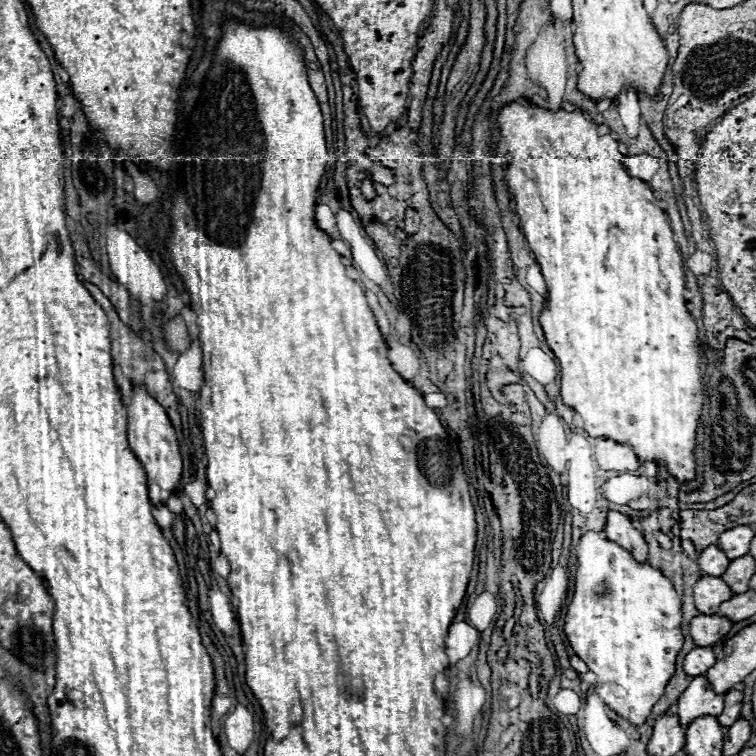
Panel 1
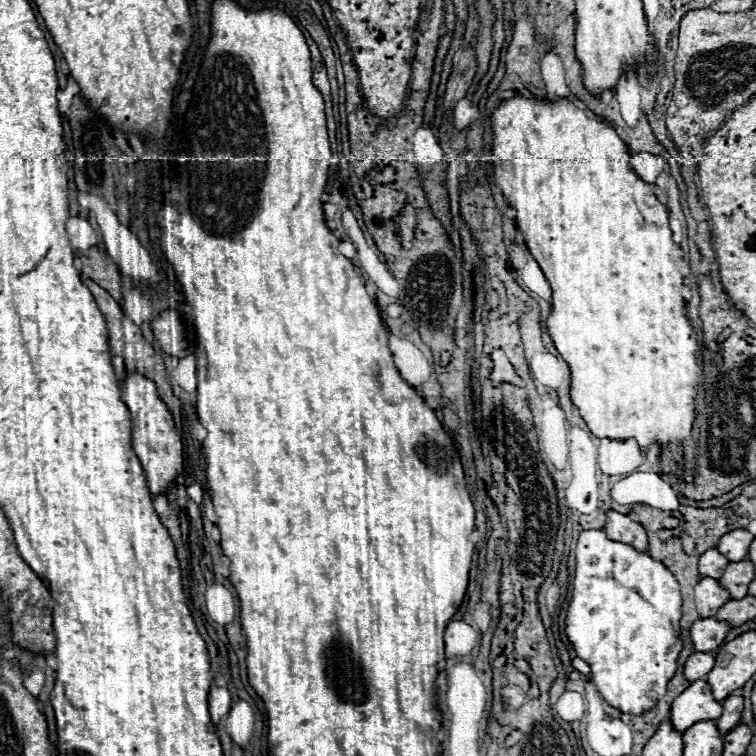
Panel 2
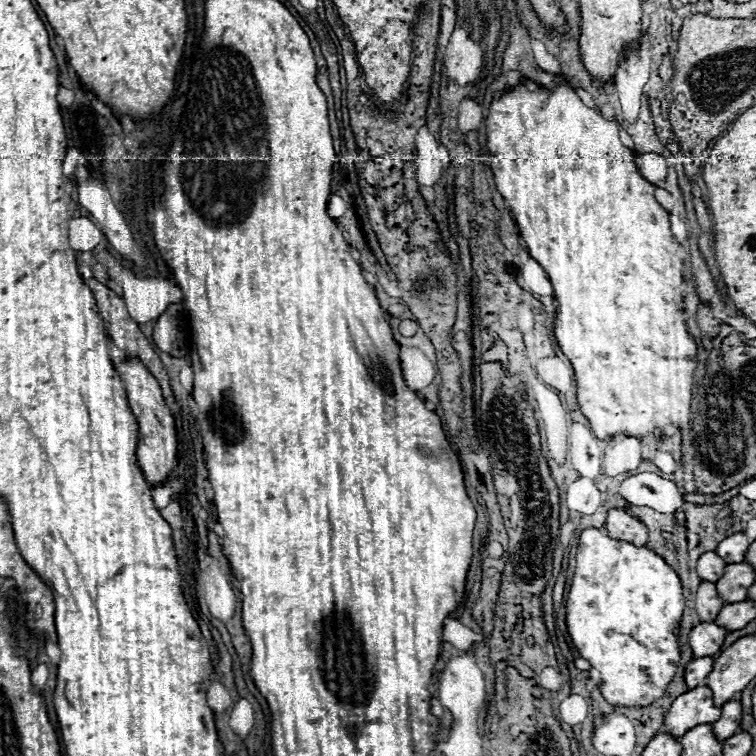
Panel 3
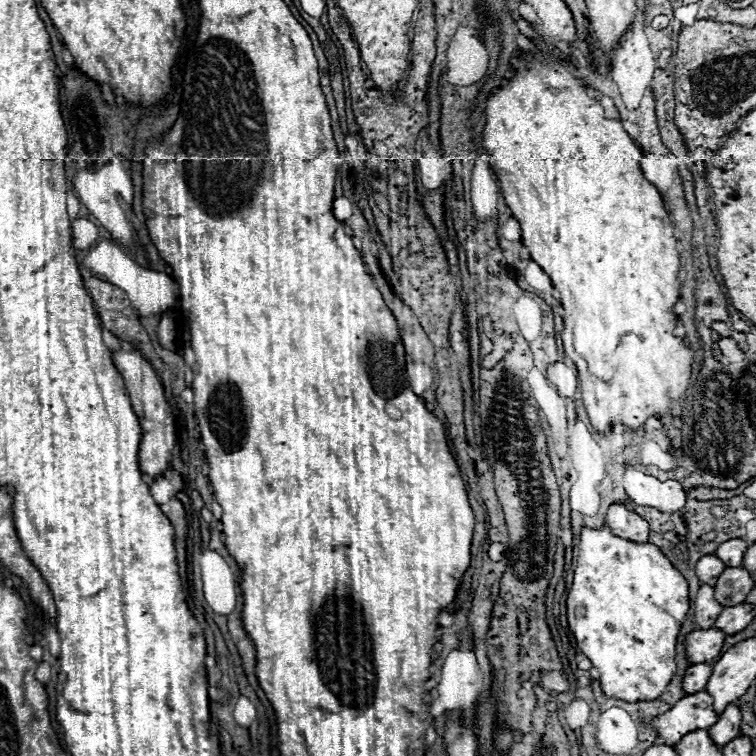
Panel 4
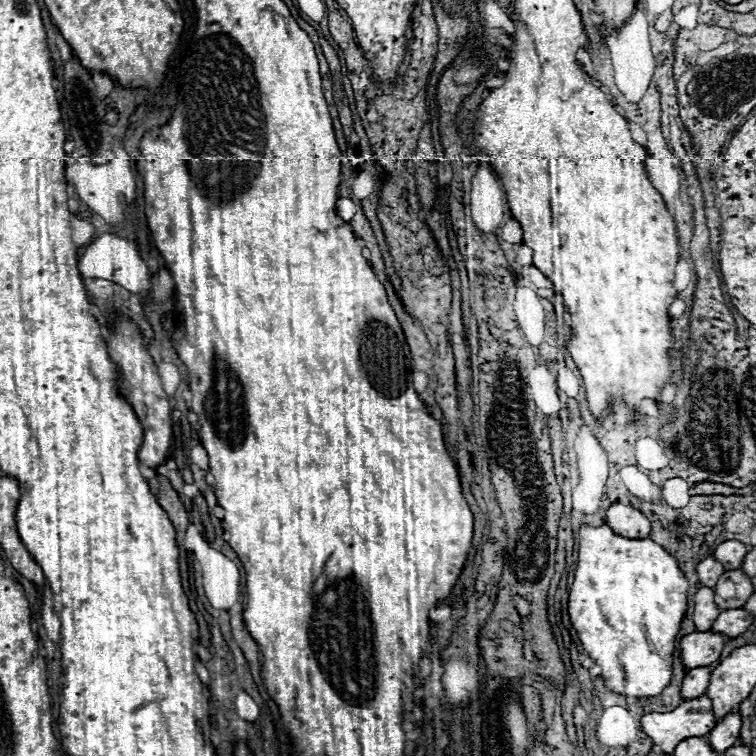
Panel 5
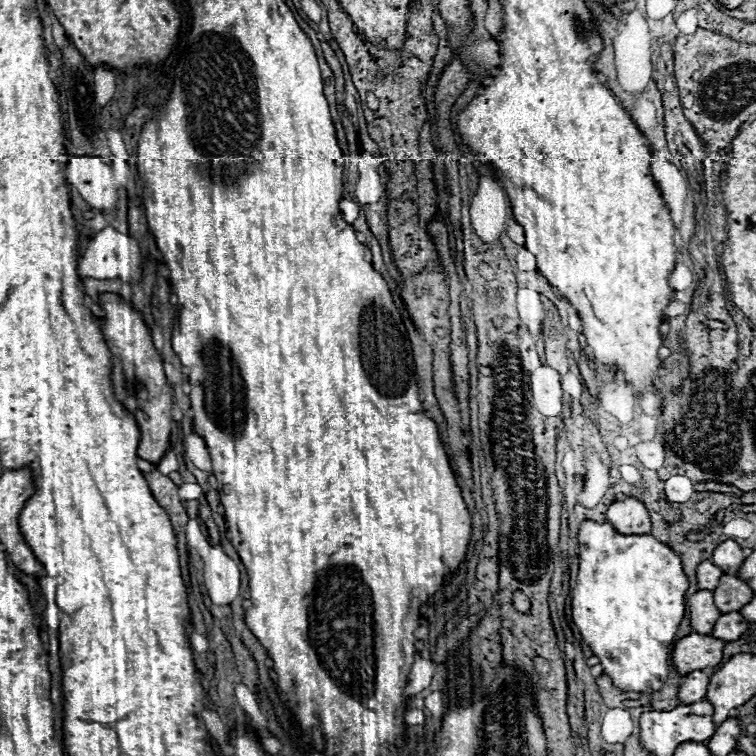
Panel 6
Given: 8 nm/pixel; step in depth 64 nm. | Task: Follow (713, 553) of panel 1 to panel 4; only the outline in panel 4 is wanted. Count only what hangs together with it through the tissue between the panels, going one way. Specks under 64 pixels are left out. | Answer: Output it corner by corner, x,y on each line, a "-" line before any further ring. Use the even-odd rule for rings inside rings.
708,554
708,556
702,556
696,564
696,574
700,578
702,584
708,584
708,586
714,586
716,584
716,578
724,572
724,562
720,562
714,554

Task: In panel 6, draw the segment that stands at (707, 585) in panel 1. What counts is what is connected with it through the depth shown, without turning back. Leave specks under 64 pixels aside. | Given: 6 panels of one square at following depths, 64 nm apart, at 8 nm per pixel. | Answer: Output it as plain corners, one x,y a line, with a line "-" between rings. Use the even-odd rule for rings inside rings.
708,590
696,592
694,596
688,598
690,604
690,618
692,618
692,628
696,634
708,636
712,632
712,624
720,618
720,612
716,612
712,594

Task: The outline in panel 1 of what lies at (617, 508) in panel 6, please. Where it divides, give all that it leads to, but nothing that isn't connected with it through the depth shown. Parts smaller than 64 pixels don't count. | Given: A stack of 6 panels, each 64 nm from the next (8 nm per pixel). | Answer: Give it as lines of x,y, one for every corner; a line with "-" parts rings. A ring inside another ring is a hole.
616,510
608,512
608,522
606,522
604,534
608,536
608,540
620,544
622,548
628,548
628,552
632,552
632,556
636,556
636,560
648,558
648,544
646,544
644,536
640,534
638,528
634,528
632,520
628,516
624,516
622,512
616,512

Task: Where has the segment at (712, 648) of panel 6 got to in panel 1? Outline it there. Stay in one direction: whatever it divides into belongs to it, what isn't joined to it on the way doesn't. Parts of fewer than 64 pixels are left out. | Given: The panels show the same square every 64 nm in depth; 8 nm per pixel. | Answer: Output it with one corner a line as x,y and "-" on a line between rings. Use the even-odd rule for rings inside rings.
700,614
690,622
690,636
694,638
696,646
708,648
720,642
728,634
730,628
732,628
732,622
728,618

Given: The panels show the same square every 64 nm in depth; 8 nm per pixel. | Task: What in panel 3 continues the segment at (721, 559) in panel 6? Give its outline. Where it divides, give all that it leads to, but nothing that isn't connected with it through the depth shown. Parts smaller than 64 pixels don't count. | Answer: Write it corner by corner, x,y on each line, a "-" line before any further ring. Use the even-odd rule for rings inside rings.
732,534
718,544
716,554
726,564
740,564
740,562
744,562
744,554
746,554
748,546
750,546
750,542
748,542
746,534

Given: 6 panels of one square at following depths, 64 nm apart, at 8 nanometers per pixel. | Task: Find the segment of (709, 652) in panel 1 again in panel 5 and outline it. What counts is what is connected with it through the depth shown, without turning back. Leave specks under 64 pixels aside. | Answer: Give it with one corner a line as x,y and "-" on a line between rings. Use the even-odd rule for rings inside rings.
706,666
688,670
684,676
684,684
682,684
682,698
684,700
700,698
708,688
708,680
710,680
710,670

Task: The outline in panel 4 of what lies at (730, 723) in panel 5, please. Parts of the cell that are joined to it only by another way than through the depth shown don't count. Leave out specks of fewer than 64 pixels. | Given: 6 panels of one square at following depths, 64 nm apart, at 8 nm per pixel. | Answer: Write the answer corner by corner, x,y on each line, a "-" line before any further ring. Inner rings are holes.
728,706
722,712
720,720
708,730
708,734
718,748
724,748
728,742
740,736
740,722
742,722
742,716
740,716
738,706

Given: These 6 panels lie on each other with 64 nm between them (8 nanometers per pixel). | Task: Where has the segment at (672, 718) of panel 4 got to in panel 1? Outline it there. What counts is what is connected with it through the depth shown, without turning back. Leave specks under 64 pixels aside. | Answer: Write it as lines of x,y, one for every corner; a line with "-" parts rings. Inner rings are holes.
698,676
690,682
690,686
682,692
678,698
674,712
680,720
680,724
686,728
690,722
702,716
718,716
724,708
722,696
716,696
712,692
712,686
704,676

